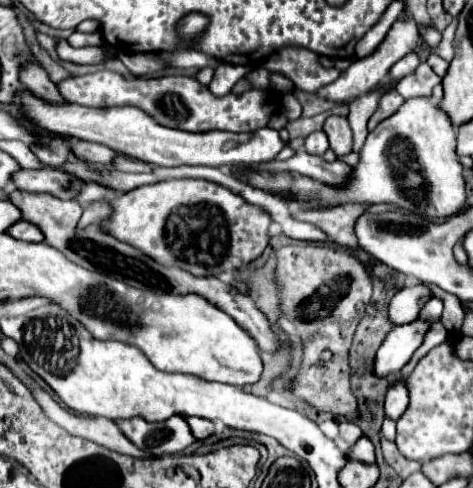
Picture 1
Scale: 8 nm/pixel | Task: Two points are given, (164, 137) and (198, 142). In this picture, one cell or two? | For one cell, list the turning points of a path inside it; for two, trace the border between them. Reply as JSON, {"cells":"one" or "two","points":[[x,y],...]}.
{"cells":"one","points":[[181,136]]}

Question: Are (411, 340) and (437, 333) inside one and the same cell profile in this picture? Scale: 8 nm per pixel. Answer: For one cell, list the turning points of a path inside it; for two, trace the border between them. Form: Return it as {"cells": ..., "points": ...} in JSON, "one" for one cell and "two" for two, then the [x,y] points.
{"cells":"two","points":[[394,376],[410,361],[415,351],[422,345],[425,335],[431,327],[431,323]]}

